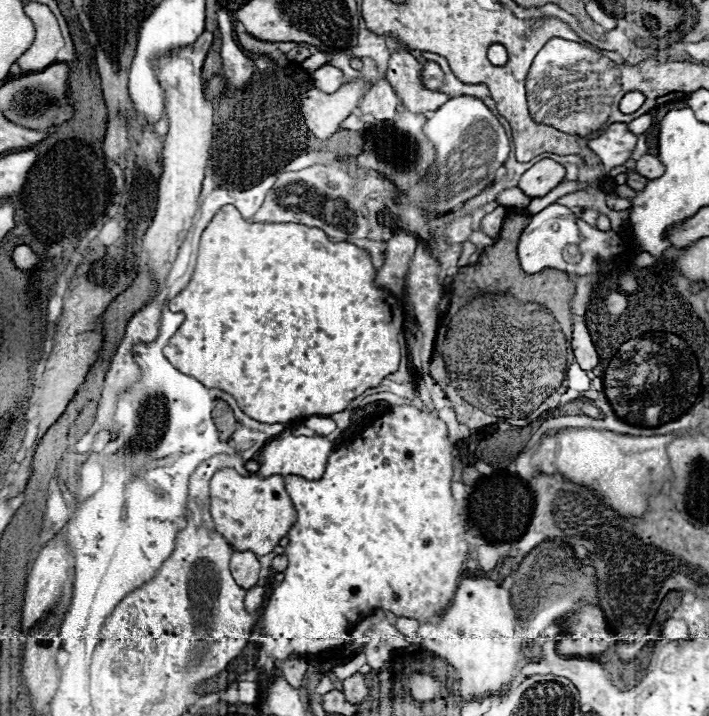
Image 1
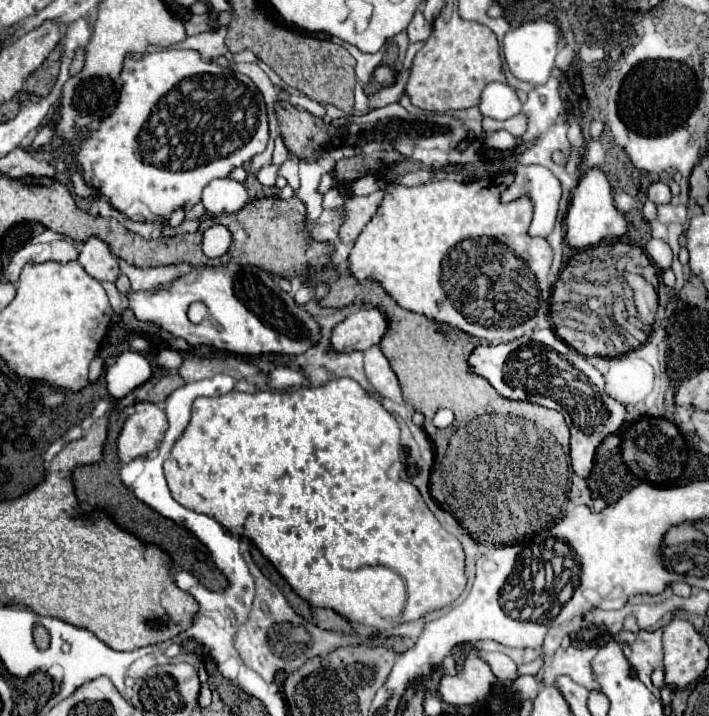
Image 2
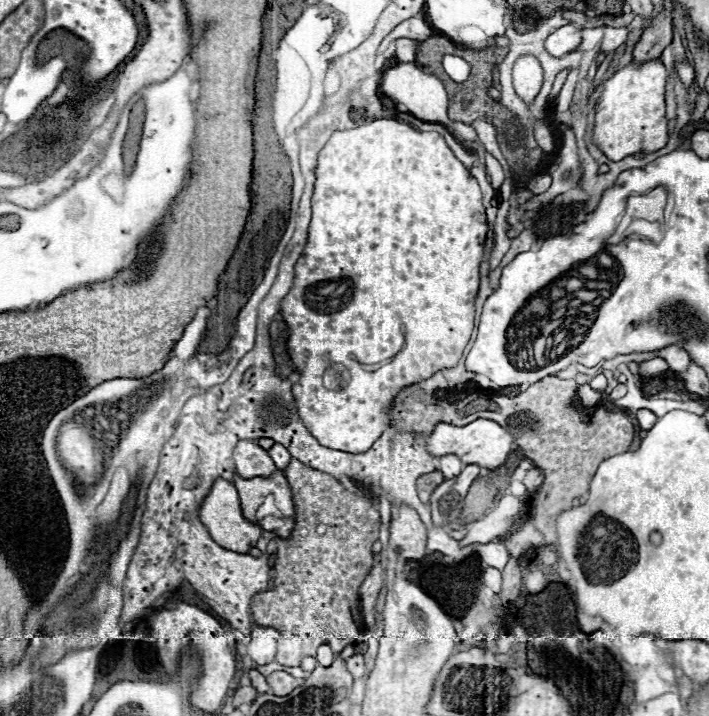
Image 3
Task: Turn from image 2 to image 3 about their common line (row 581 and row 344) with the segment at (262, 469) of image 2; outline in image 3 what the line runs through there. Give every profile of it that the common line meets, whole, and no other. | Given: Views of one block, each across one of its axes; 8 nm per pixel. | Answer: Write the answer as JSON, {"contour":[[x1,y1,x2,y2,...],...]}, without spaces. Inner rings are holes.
{"contour":[[378,118,378,120,368,120,352,130,338,130,332,134,332,138,326,142,326,146,320,150,320,156,318,156,308,244,300,260,296,262,294,284,290,292,286,294,286,298,280,302,280,314,288,328,286,348,296,372,300,374,300,380,292,384,294,404,296,404,302,424,322,446,336,448,342,452,352,452,352,454,366,452,366,448,370,448,370,444,374,444,374,440,378,440,378,436,388,428,388,416,386,416,388,408,392,406,394,398,404,386,412,386,422,380,428,380,430,376,434,376,434,372,444,370,444,368,454,368,458,364,474,328,474,302,478,294,478,284,480,284,478,272,480,272,480,262,484,254,486,232,488,232,488,226,486,226,480,186,464,168,464,164,452,154,452,150,446,146,444,138,438,132,420,132,402,122,396,122,390,118],[376,363,382,366,374,372,362,371,359,368,360,364]]}

